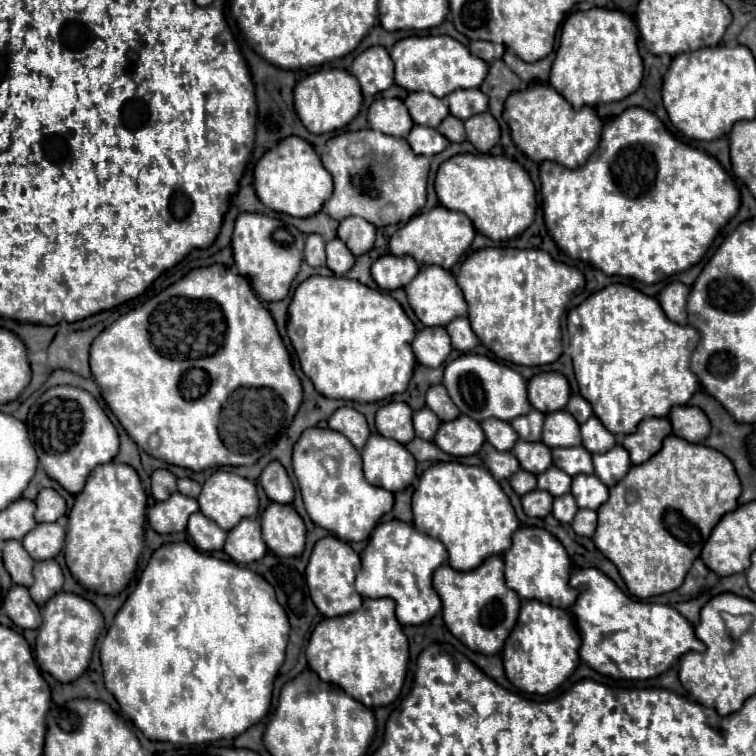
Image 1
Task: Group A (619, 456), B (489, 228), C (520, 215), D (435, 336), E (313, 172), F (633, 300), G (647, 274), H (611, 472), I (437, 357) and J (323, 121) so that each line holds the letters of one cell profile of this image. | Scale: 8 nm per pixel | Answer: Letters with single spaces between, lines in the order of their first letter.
A H
B C
D I
E
F
G
J

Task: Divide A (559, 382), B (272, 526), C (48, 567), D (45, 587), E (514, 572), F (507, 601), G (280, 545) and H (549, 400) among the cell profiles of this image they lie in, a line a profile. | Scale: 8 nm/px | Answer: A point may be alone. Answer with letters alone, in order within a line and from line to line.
A H
B G
C D
E
F

